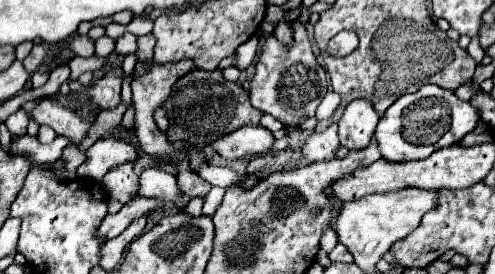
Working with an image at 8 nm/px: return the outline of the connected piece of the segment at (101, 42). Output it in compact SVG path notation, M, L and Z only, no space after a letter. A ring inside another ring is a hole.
M104 35L95 42L95 55L99 58L107 57L115 48L115 41Z

